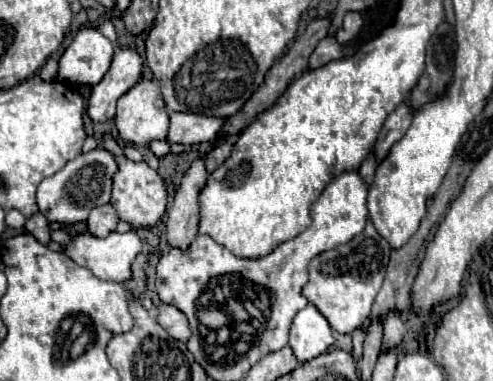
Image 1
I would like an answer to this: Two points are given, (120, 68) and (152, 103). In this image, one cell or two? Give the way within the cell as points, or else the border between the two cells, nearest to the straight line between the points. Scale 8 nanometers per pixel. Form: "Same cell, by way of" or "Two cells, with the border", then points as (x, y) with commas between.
Two cells, with the border (114, 120), (117, 101), (146, 76)

